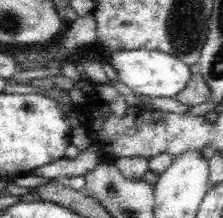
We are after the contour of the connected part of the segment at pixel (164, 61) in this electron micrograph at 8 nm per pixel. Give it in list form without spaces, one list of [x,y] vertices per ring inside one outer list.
[[[122,50],[109,54],[109,58],[120,82],[128,86],[131,91],[145,94],[145,96],[175,98],[192,77],[187,63],[181,62],[175,55],[164,53],[162,50]]]

